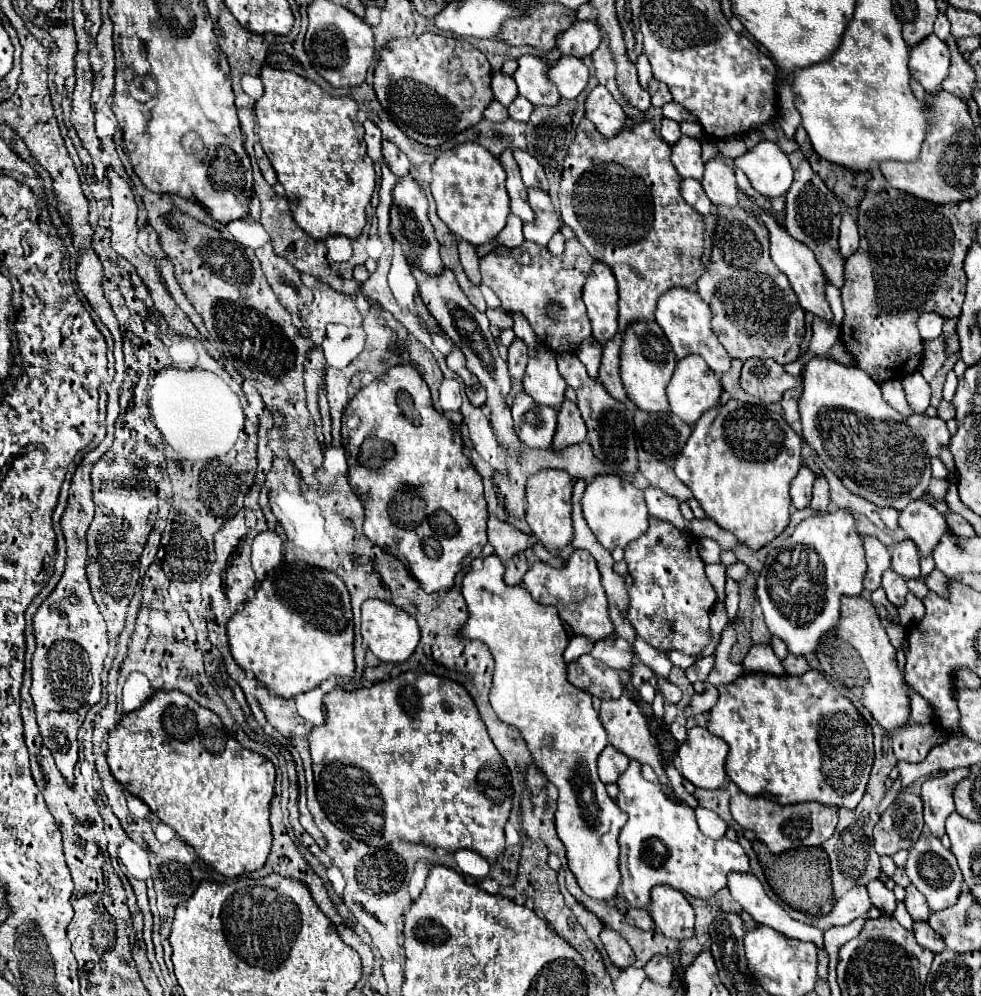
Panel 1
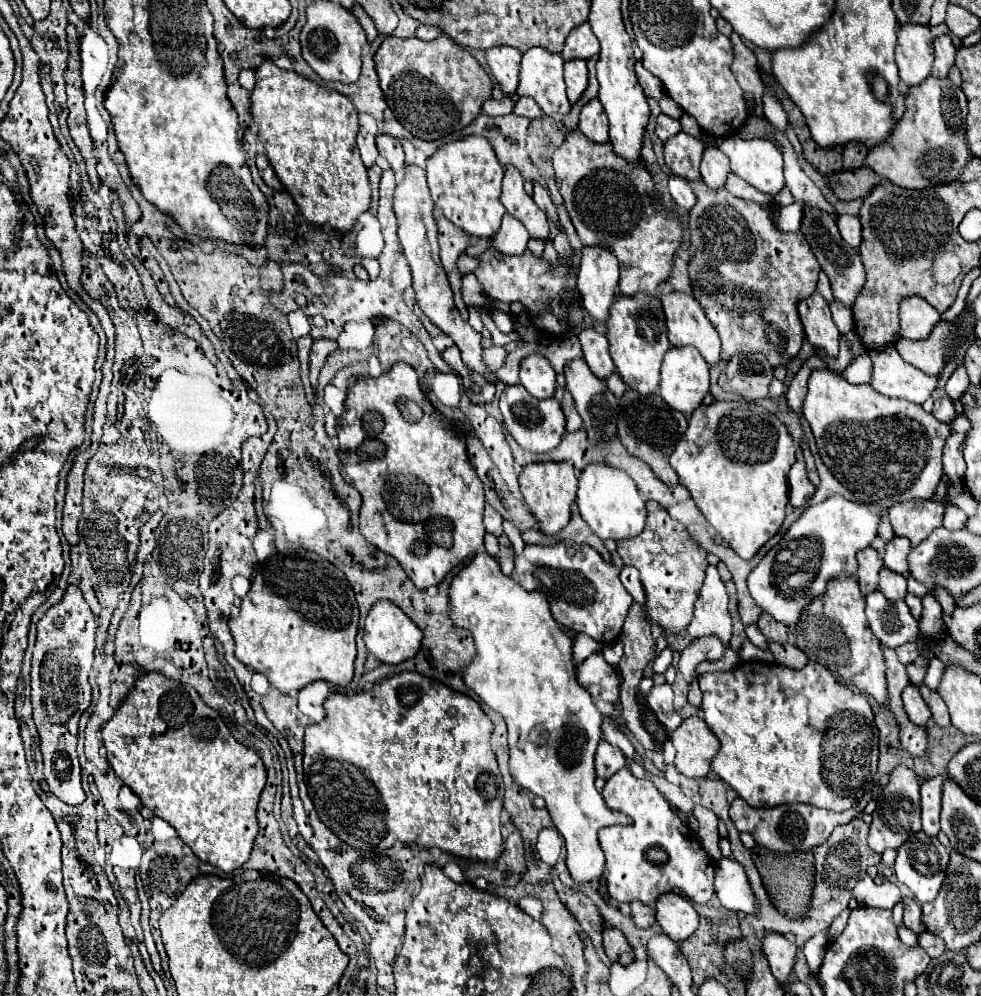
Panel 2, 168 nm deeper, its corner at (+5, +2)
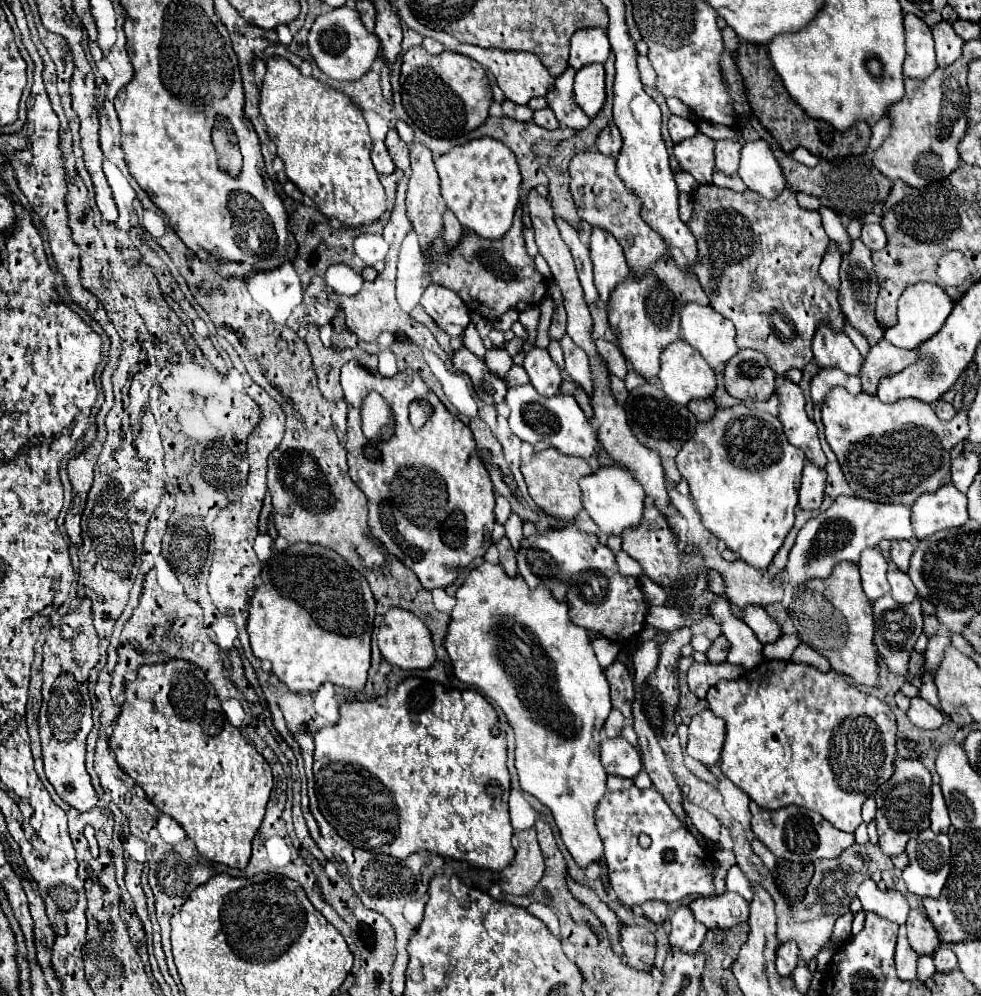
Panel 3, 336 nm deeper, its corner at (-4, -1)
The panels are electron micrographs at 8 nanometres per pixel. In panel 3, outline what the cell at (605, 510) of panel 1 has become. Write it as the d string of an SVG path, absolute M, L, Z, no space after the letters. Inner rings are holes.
M603 466L597 472L581 478L579 486L583 490L583 508L589 512L601 532L621 536L627 528L635 528L635 524L639 524L643 518L645 492L629 470L621 466Z

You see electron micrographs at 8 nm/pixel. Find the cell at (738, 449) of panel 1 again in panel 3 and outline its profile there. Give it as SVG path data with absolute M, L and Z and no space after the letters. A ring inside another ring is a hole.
M743 404L719 408L709 422L699 422L695 436L687 440L687 444L683 444L677 454L677 468L689 484L705 528L711 530L717 538L725 540L729 550L733 550L755 568L765 568L773 560L775 552L783 546L785 536L793 528L803 464L803 452L789 444L779 418L747 408Z

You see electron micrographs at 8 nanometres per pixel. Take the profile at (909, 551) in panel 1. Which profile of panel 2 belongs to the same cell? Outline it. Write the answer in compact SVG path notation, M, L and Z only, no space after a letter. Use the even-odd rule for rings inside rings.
M892 537L892 541L886 545L886 553L884 553L884 565L904 577L908 577L908 565L906 565L906 557L910 553L910 541L906 541L906 537Z

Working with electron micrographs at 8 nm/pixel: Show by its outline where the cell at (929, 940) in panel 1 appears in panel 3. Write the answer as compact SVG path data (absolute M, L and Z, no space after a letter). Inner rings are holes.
M939 946L939 948L935 950L935 954L933 954L933 960L935 960L935 966L937 966L939 972L949 972L951 968L957 966L957 956L955 956L955 952L953 952L951 948L947 948L947 946Z

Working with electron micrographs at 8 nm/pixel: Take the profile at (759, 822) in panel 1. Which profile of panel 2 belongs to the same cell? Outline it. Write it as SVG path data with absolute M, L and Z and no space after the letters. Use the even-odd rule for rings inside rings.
M736 799L730 807L730 819L734 821L738 831L746 831L754 837L754 841L770 851L778 851L778 853L800 853L800 851L810 851L812 847L818 847L822 843L826 843L826 839L832 835L832 831L838 825L846 825L850 821L854 821L862 809L866 807L866 799L862 799L858 805L854 805L852 809L844 811L844 813L834 813L834 811L826 811L820 807L810 807L810 805L778 805L772 809L754 809L750 807L744 799Z

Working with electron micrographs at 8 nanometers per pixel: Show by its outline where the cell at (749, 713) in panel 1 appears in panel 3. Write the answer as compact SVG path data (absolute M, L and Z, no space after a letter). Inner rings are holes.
M763 660L737 680L721 680L711 686L707 702L713 714L727 724L721 772L761 808L777 810L797 804L819 812L839 830L855 832L863 822L863 802L891 778L895 762L895 714L885 702L857 690L835 670L821 672L791 660Z

